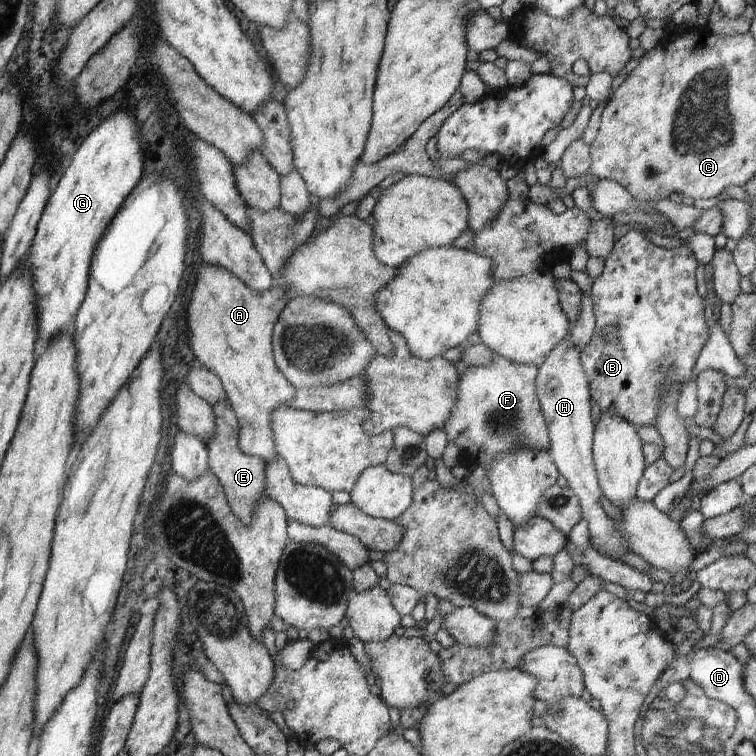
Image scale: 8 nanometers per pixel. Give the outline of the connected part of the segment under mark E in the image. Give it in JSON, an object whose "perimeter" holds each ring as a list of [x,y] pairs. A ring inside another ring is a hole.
{"perimeter":[[[228,400],[218,401],[213,408],[215,414],[215,436],[212,435],[205,442],[207,448],[209,470],[222,485],[226,500],[233,513],[247,525],[252,518],[253,506],[257,498],[265,496],[265,464],[262,459],[247,455],[239,447],[239,424],[235,412]]]}

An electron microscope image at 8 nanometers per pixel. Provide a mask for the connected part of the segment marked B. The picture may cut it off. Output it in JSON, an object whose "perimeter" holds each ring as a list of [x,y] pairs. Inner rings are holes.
{"perimeter":[[[635,229],[624,234],[624,236],[615,243],[609,256],[605,258],[603,273],[593,282],[590,293],[595,312],[595,334],[593,339],[581,350],[579,354],[589,384],[591,397],[596,400],[598,406],[601,408],[601,412],[612,411],[615,415],[621,416],[624,420],[631,422],[636,428],[646,426],[646,424],[653,425],[654,421],[657,419],[658,407],[661,407],[659,404],[661,394],[668,387],[677,385],[678,381],[682,384],[686,384],[690,381],[692,369],[694,368],[698,355],[706,344],[709,335],[707,322],[704,322],[704,302],[700,297],[700,294],[696,291],[695,272],[698,265],[699,264],[697,263],[694,254],[687,246],[682,245],[681,247],[674,249],[658,247],[646,238],[646,236],[644,237],[644,234]],[[607,326],[615,326],[618,329],[618,342],[615,342],[614,344],[604,342],[603,330]]]}

